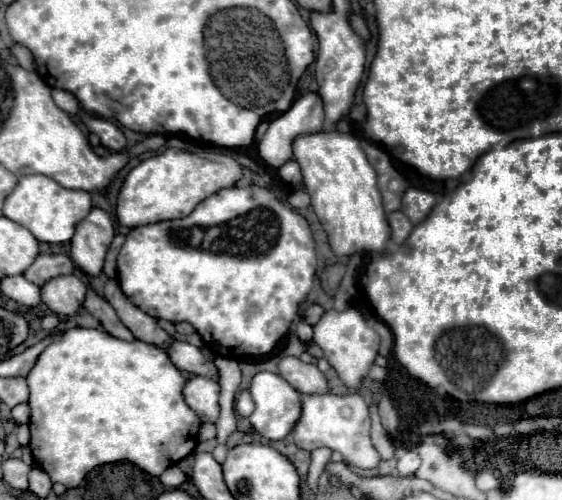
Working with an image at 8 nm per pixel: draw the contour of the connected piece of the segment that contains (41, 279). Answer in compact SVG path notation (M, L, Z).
M38 255L38 259L30 265L30 269L24 273L28 281L42 287L46 281L60 277L60 275L72 275L74 263L68 255Z

